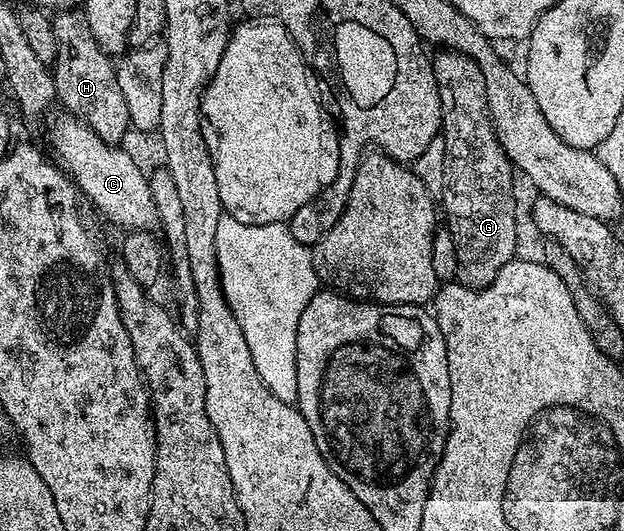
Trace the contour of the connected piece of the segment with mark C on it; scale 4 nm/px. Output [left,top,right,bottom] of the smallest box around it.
[48,110,159,230]

